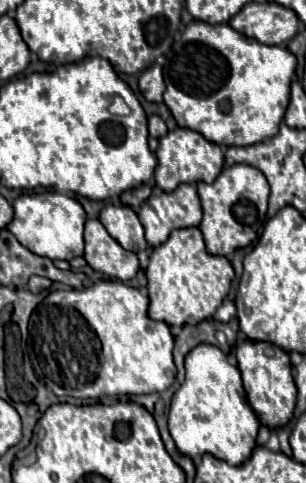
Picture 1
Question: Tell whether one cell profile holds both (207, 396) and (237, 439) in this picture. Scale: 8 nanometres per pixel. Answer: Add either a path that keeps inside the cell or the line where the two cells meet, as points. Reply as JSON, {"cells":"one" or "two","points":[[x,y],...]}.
{"cells":"one","points":[[226,400]]}

